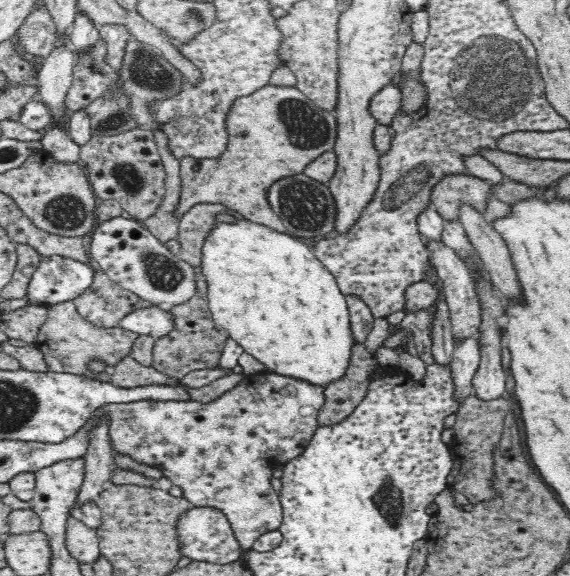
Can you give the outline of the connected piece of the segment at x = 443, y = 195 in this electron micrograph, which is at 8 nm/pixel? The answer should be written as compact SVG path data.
M445 173L431 187L430 203L441 214L442 218L457 220L461 203L468 203L477 211L484 213L485 207L487 207L487 199L492 196L491 183L488 180L472 176L469 173Z

